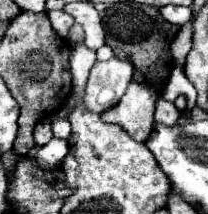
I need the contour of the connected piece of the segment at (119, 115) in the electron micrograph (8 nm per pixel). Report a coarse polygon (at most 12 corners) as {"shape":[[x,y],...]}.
{"shape":[[132,81],[102,119],[146,141],[154,123],[152,89]]}

